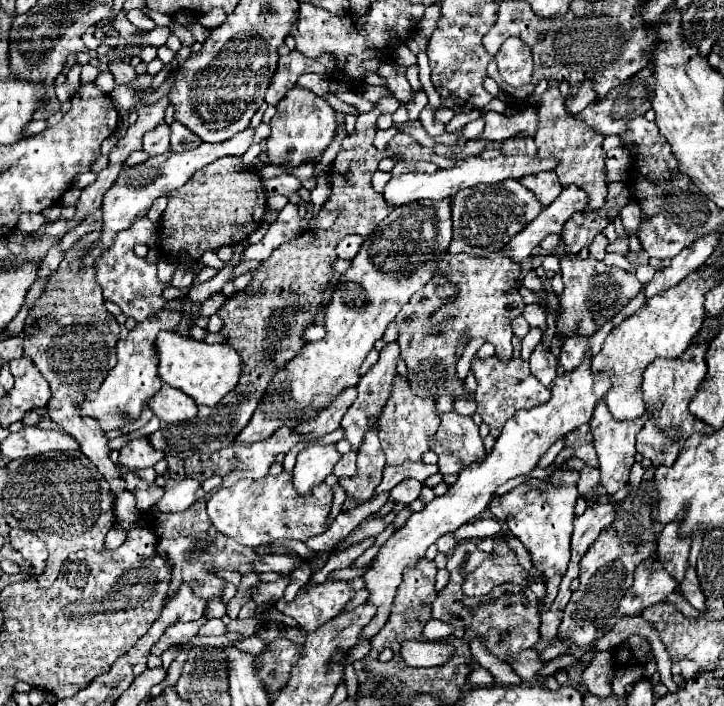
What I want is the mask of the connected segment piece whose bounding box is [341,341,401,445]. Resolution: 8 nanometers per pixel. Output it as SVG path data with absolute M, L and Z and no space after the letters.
M397 341L387 343L385 349L381 351L381 357L379 357L377 365L367 375L361 377L361 381L357 385L359 395L353 401L353 405L347 409L347 413L343 415L343 421L341 421L341 427L345 429L345 439L351 441L353 445L361 445L365 433L369 431L369 425L377 427L381 409L383 409L385 401L389 399L389 389L393 389L393 377L397 375L397 359L399 359L399 353L401 353L401 347L397 345Z

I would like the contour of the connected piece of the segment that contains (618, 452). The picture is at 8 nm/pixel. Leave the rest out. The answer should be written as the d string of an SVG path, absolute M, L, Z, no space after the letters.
M597 401L597 409L593 413L593 419L591 419L591 431L593 431L593 437L595 437L595 451L597 451L597 457L599 457L599 463L601 463L601 485L607 493L607 497L615 495L615 491L619 491L627 479L629 479L629 469L631 465L635 463L635 435L641 431L641 427L645 425L649 417L649 409L647 413L643 413L641 417L633 419L633 421L617 421L605 401Z

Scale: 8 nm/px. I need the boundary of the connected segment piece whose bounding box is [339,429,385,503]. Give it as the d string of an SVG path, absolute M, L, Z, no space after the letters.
M369 431L363 445L361 453L357 455L357 475L353 477L341 477L339 485L345 489L345 493L353 495L359 499L359 503L365 503L375 495L377 485L381 483L381 473L383 473L383 453L379 453L379 437L377 431Z

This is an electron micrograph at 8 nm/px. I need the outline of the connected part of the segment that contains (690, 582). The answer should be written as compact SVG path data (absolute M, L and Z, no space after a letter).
M693 567L687 569L685 581L681 581L681 585L677 587L677 593L679 593L683 599L687 599L695 609L701 611L701 609L705 607L705 597L703 597L703 593L701 593L701 589L699 589L699 579L697 579Z

